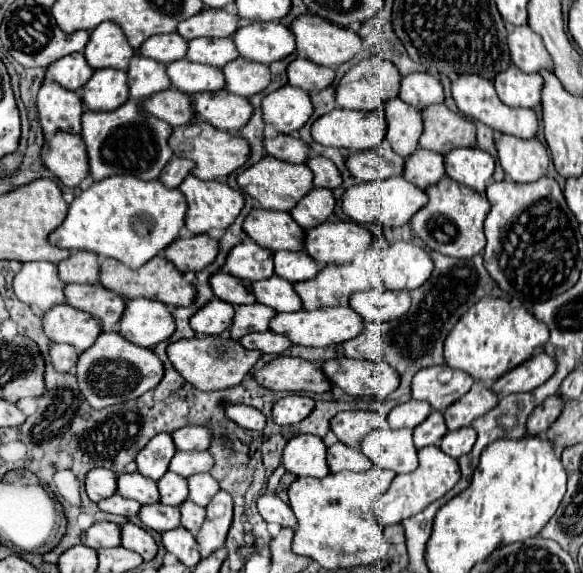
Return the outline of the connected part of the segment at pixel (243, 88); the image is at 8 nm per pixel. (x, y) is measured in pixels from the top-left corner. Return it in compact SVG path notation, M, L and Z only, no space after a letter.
M236 58L222 70L226 76L226 90L236 96L250 98L266 90L270 84L270 68L258 62L248 62L246 58Z

